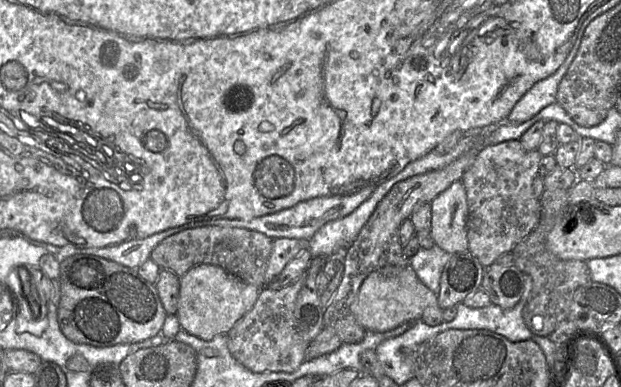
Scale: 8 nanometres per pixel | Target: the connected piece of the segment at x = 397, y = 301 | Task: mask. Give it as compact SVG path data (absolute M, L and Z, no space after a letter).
M385 266L370 273L362 282L351 310L357 322L374 332L387 332L408 321L421 320L424 310L437 305L438 295L426 287L412 267Z

